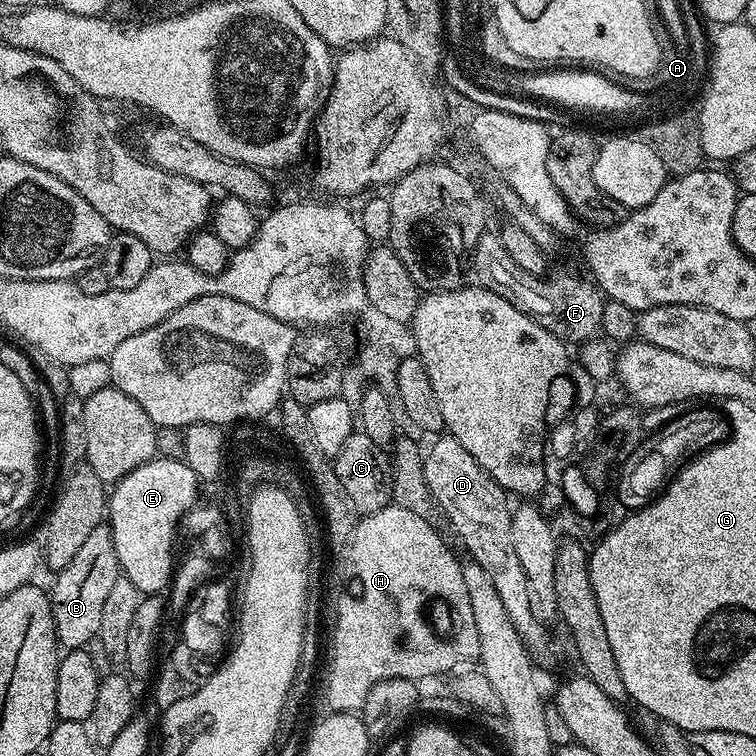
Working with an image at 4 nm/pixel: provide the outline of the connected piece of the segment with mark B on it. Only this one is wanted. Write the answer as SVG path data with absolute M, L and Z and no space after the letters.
M107 523L100 524L86 537L86 542L82 542L82 547L70 562L66 562L64 569L55 573L56 581L50 587L56 639L61 649L84 648L92 639L99 637L102 606L121 574L118 554L114 554L112 532Z

